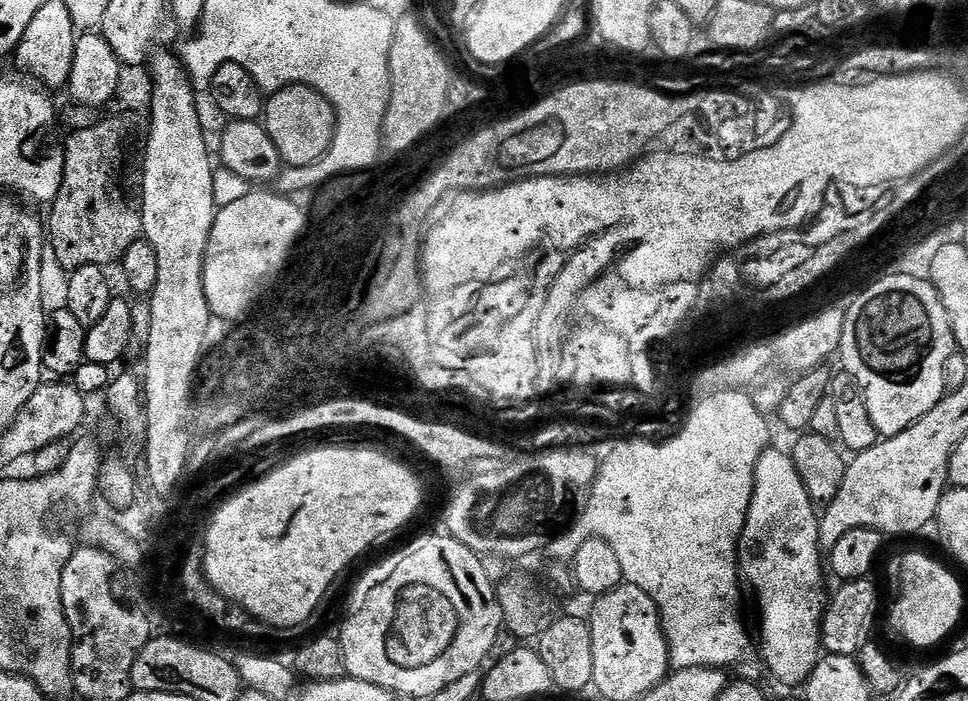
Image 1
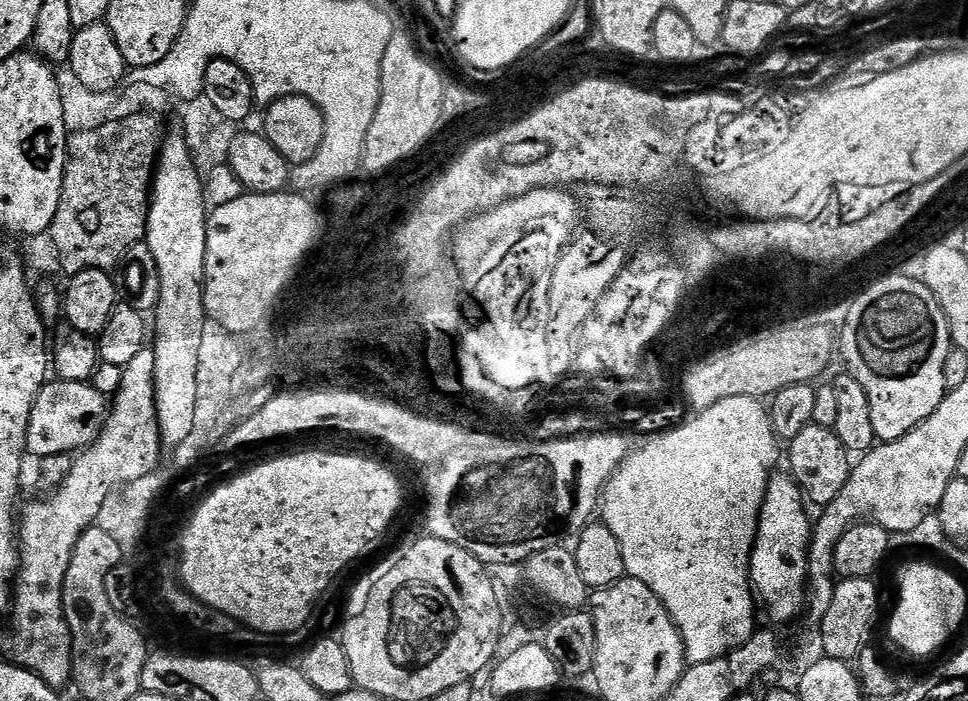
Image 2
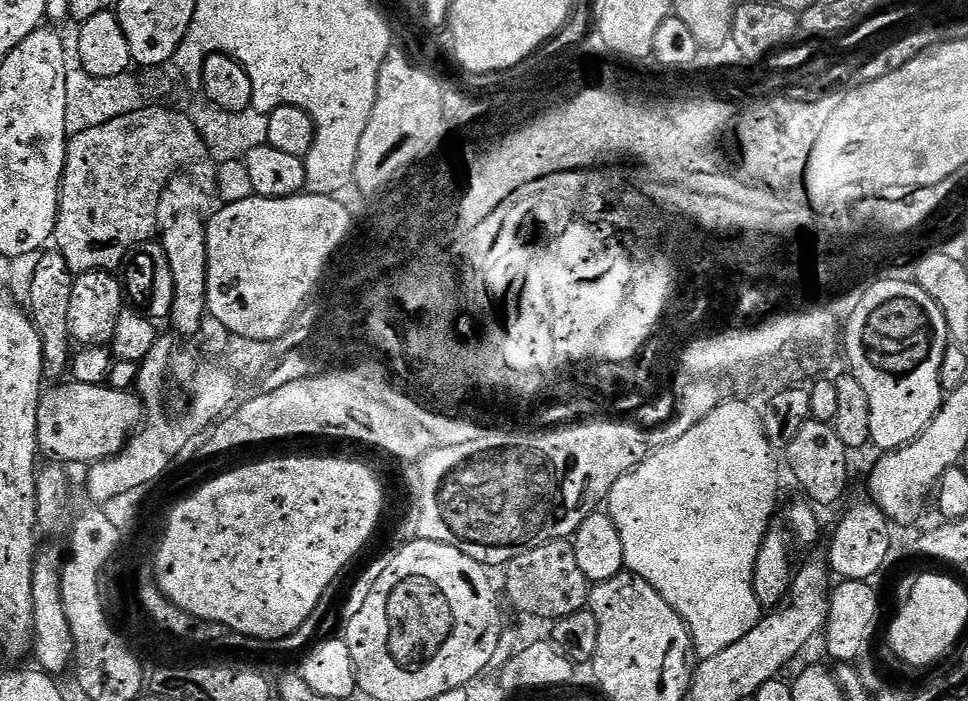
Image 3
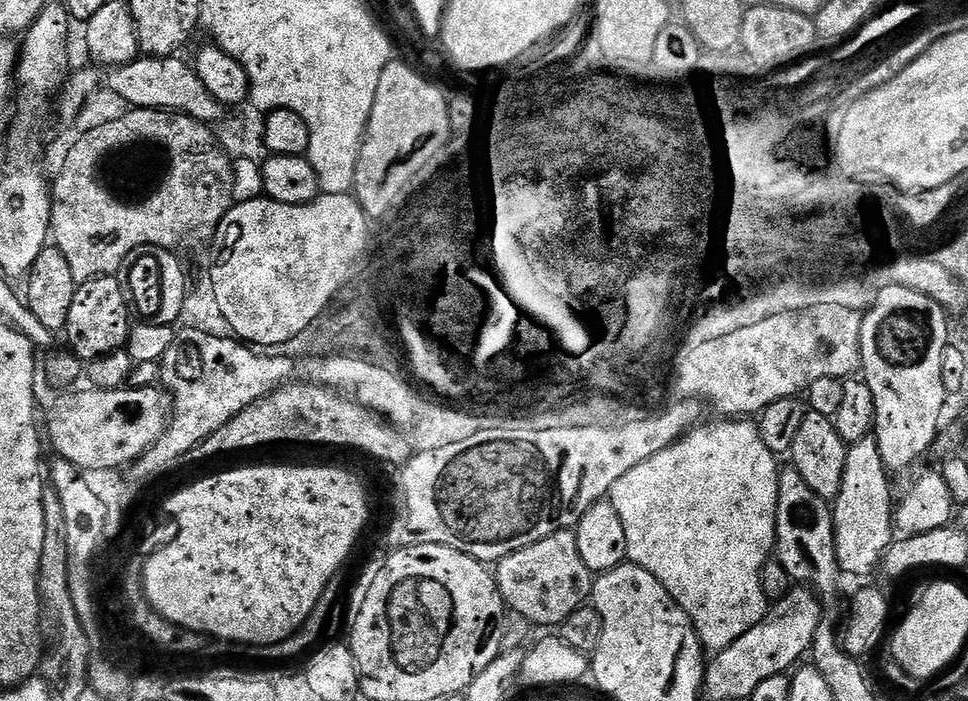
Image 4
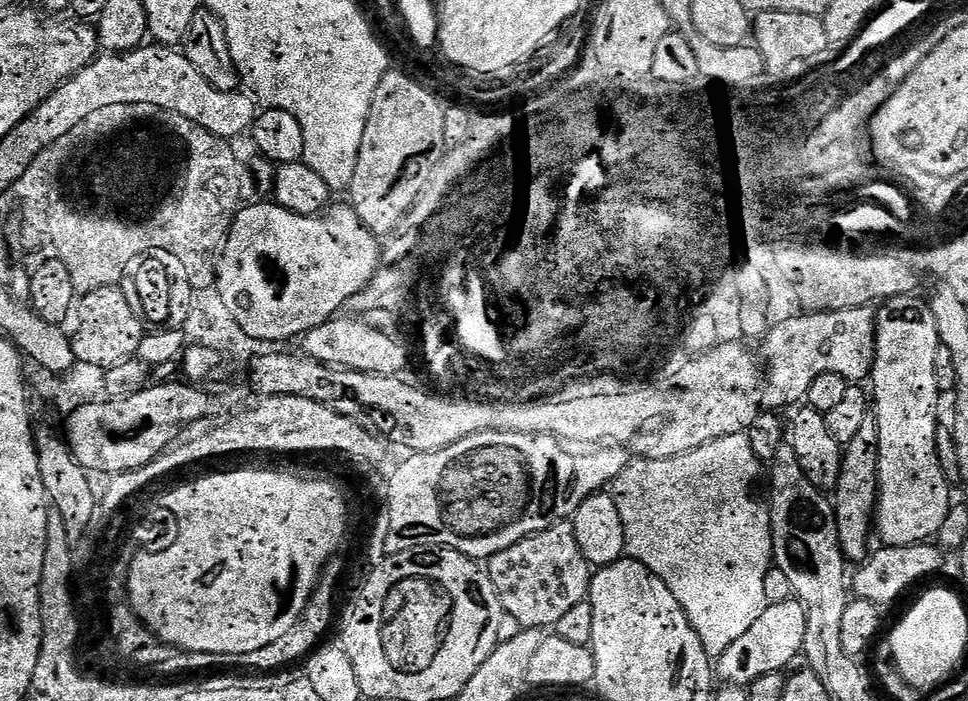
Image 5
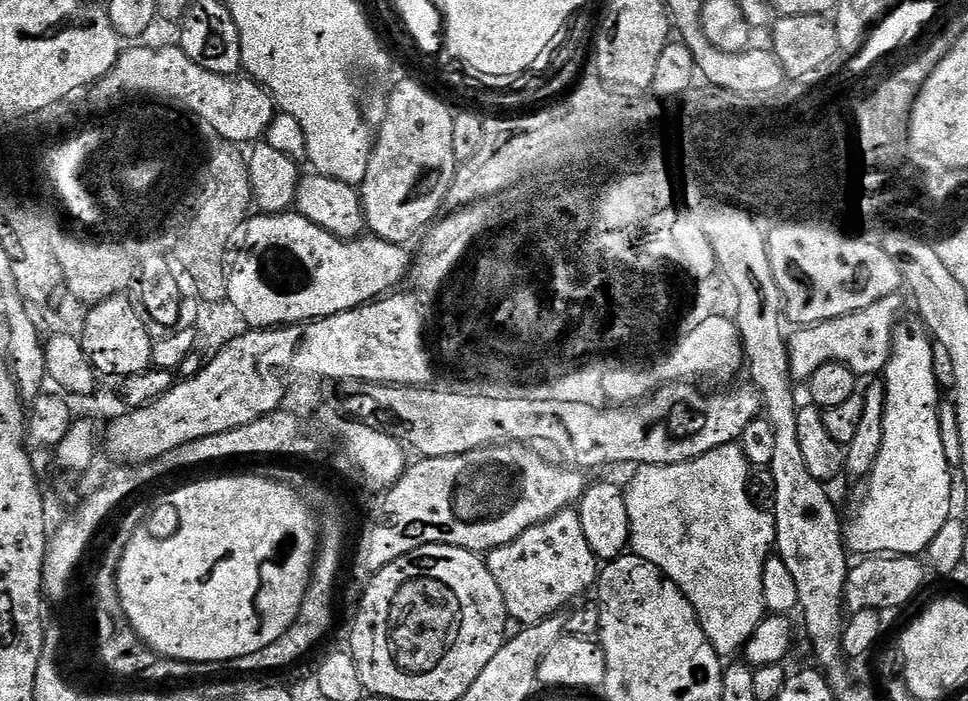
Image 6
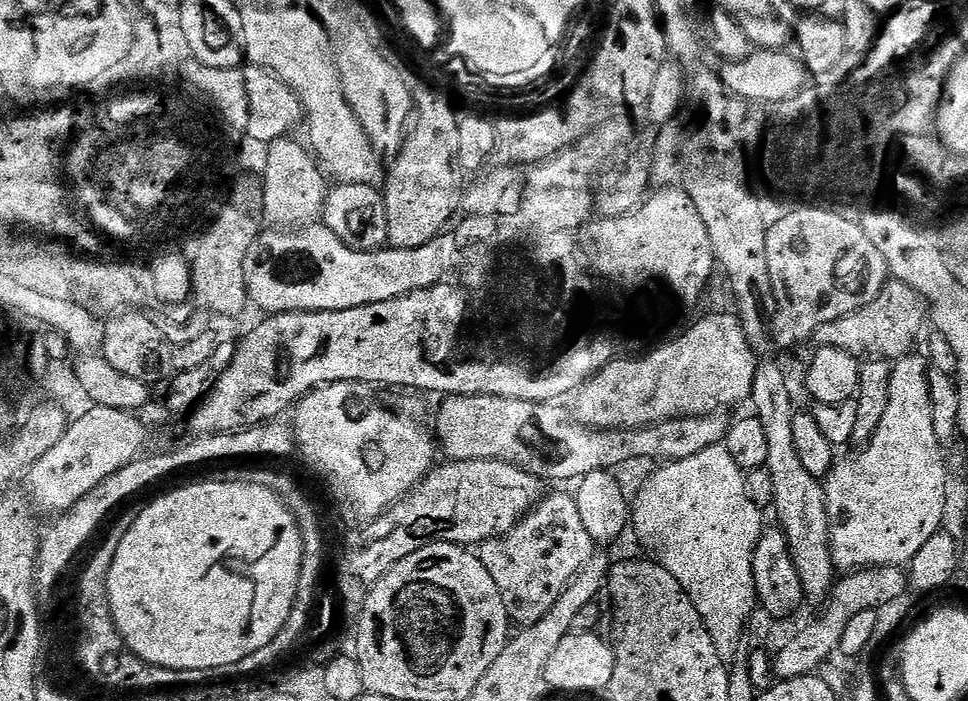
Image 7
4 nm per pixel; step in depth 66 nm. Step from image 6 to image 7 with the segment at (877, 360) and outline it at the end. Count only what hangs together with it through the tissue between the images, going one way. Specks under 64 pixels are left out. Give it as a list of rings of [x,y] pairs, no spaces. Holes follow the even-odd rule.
[[[889,279],[874,302],[834,322],[826,322],[816,332],[814,340],[825,349],[849,352],[857,358],[888,357],[895,362],[915,349],[912,347],[919,342],[924,324],[926,328],[929,320],[930,313],[921,296],[900,280]]]

